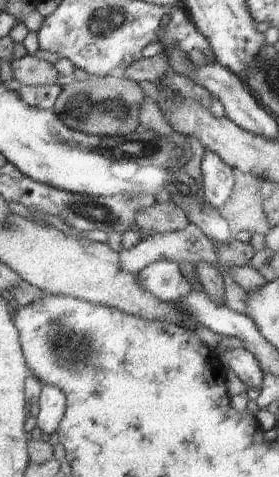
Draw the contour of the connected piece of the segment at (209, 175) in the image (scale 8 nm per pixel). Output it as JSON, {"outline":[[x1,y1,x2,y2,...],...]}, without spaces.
{"outline":[[205,152,201,160,201,182,203,182,203,196,205,204,213,210,221,210,225,202,229,200,235,180,233,180,233,168,227,166,219,156,213,152]]}

